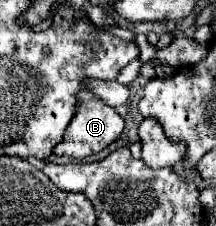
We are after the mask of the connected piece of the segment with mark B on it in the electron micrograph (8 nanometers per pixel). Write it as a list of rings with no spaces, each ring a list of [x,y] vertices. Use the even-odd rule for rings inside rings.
[[[83,90],[81,92],[81,106],[77,108],[77,116],[71,120],[69,128],[65,130],[63,140],[57,144],[57,148],[53,150],[55,156],[67,156],[67,158],[75,158],[75,160],[83,160],[91,154],[99,154],[103,148],[107,148],[111,142],[115,142],[121,132],[123,132],[123,118],[117,114],[115,108],[107,106],[103,100],[99,100],[97,96],[93,96],[91,92]]]

